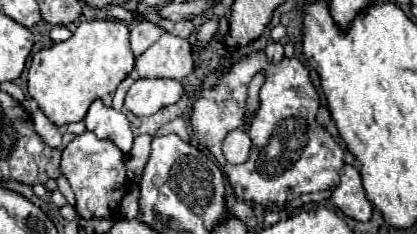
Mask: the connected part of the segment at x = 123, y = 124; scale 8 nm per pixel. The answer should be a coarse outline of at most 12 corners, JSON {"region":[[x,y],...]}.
{"region":[[95,100],[85,126],[129,154],[133,134],[123,112]]}

